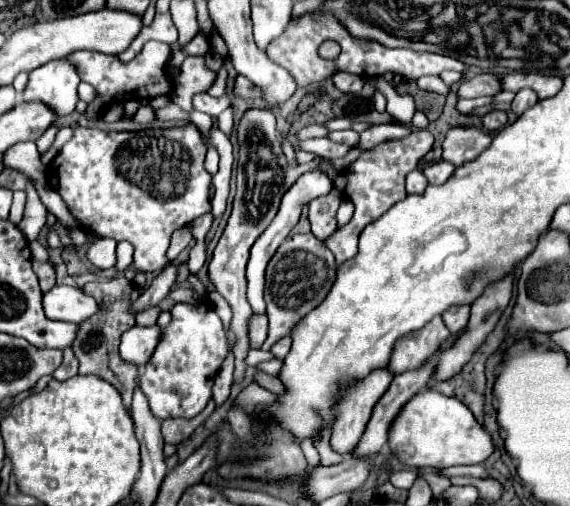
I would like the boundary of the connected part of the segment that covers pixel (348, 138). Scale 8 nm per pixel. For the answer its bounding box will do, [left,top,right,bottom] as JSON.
[327,129,357,147]

